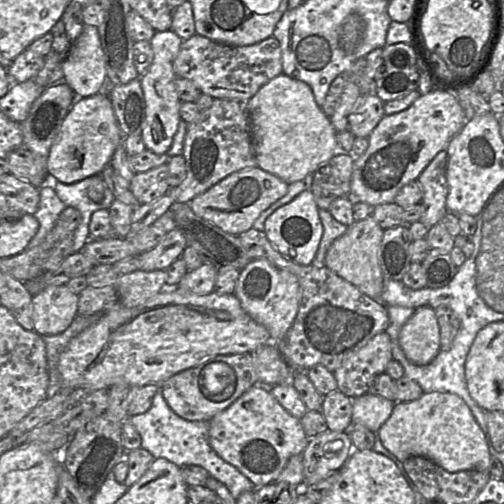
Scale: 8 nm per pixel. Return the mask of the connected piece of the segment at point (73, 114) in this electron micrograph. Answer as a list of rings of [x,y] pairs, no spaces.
[[[98,92],[89,97],[75,96],[60,132],[55,138],[47,158],[47,173],[64,184],[73,184],[92,175],[100,174],[110,163],[115,150],[124,141],[109,96]]]

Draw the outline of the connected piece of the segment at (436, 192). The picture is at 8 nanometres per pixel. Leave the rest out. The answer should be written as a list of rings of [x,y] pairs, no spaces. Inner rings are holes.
[[[447,150],[440,151],[422,171],[418,177],[423,190],[423,214],[420,222],[428,229],[439,223],[447,213],[446,199],[448,184],[446,166],[448,162]]]

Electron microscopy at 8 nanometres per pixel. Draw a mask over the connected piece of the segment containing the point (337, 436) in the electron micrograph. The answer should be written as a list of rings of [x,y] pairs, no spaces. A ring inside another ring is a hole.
[[[326,430],[309,439],[302,452],[304,485],[312,485],[338,472],[353,451],[348,432]]]

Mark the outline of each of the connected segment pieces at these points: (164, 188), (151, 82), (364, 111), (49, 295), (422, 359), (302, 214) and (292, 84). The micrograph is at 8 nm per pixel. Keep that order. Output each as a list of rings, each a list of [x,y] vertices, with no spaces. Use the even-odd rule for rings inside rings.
[[[168,163],[135,173],[130,182],[130,191],[141,205],[150,203],[168,192],[168,176]]]
[[[172,30],[158,32],[150,40],[154,58],[148,71],[140,78],[141,88],[145,98],[145,125],[141,137],[145,148],[154,154],[166,154],[171,147],[173,137],[181,120],[178,98],[173,71],[173,62],[177,57],[183,40]]]
[[[376,94],[361,95],[349,116],[349,130],[355,137],[368,138],[384,115],[384,102]]]
[[[64,285],[49,286],[32,298],[32,321],[39,335],[57,335],[68,329],[77,315],[78,295]]]
[[[426,306],[414,309],[413,315],[400,330],[399,342],[412,364],[424,366],[431,363],[441,350],[435,310]]]
[[[312,191],[302,192],[293,201],[277,209],[266,219],[264,233],[268,241],[285,259],[300,266],[309,266],[316,256],[323,236],[319,208]]]
[[[283,73],[262,86],[247,101],[253,148],[257,167],[278,177],[288,185],[313,174],[320,165],[337,155],[337,132],[328,117],[318,106],[311,87]]]

